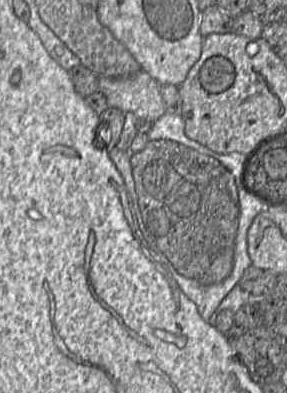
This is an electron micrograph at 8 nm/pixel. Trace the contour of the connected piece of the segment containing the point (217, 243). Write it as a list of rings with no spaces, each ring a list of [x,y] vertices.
[[[169,139],[149,140],[142,150],[131,153],[130,163],[143,228],[150,244],[169,260],[181,276],[199,280],[225,249],[233,247],[234,256],[239,200],[235,178],[225,165],[213,157]]]

